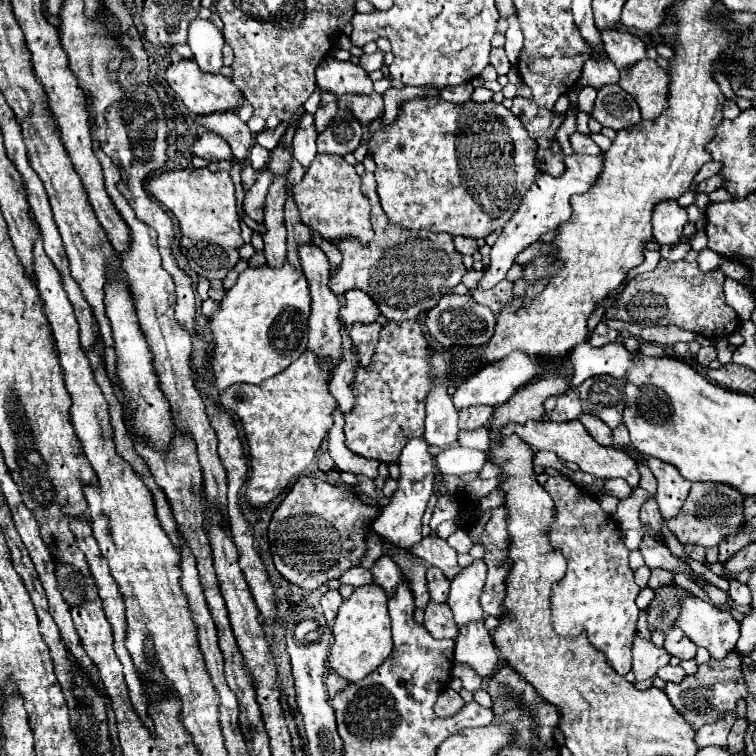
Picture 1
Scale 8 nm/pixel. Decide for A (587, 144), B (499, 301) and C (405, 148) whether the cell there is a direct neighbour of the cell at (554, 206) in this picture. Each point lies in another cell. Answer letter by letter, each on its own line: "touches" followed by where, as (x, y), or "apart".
A: touches (587, 154)
B: touches (492, 286)
C: touches (521, 201)

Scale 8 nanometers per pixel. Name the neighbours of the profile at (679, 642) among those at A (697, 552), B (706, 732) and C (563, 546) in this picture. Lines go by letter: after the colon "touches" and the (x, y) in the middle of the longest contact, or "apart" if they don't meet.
A: apart
B: apart
C: apart

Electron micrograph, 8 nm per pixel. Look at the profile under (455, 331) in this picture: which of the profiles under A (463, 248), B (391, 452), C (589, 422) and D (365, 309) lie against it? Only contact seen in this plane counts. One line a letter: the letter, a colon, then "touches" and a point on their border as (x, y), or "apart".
A: apart
B: touches (424, 330)
C: apart
D: apart

